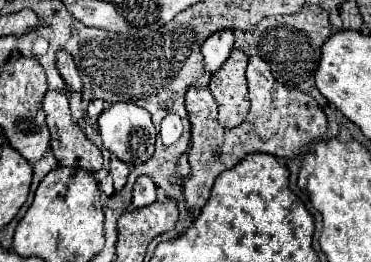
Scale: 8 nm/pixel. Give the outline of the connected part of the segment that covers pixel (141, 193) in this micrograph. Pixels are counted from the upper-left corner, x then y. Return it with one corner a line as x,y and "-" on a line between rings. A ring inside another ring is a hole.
139,177
133,187
133,205
135,207
147,207
155,203
155,183
151,177

